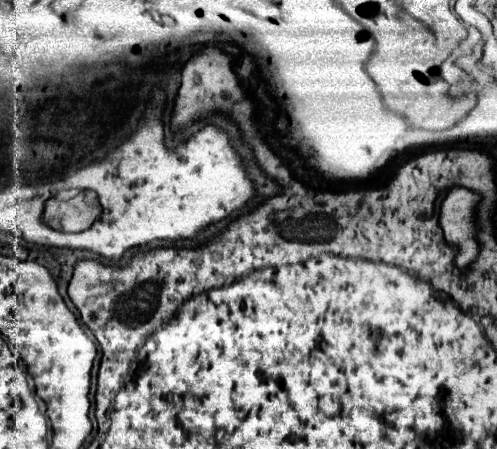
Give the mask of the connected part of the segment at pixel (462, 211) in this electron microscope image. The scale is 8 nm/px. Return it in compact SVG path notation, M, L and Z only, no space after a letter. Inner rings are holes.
M452 188L442 202L440 226L444 230L444 238L460 248L456 256L456 264L460 268L468 266L480 250L476 240L476 224L472 218L478 200L480 198L466 188Z

